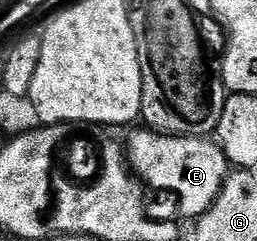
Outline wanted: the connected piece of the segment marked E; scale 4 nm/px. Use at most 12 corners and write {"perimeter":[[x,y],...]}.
{"perimeter":[[141,130],[124,143],[147,185],[189,218],[212,206],[231,164],[205,136]]}

